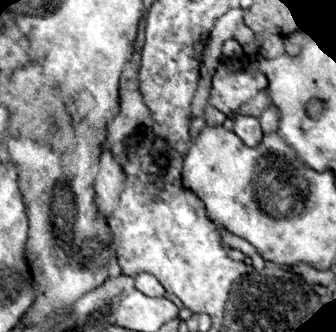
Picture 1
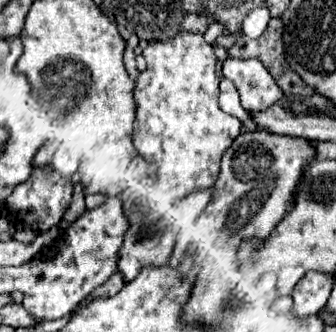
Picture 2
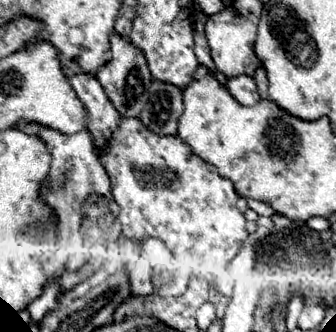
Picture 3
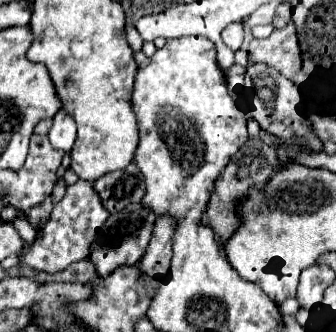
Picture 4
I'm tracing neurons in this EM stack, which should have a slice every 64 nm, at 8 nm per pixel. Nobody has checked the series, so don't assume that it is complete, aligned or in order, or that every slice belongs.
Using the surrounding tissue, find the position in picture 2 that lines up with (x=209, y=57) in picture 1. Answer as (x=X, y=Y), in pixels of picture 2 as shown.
(x=45, y=241)

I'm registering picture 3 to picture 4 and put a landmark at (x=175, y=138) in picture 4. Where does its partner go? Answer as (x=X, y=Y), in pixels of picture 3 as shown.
(x=164, y=172)

